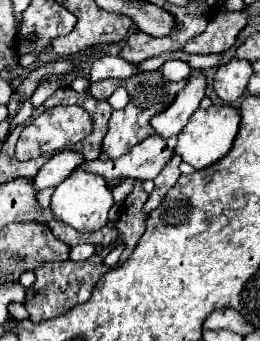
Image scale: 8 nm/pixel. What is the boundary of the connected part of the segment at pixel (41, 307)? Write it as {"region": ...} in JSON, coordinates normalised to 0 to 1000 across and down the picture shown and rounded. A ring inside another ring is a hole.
{"region":[[[400,721],[385,739],[369,739],[354,757],[323,768],[169,768],[169,780],[146,780],[131,792],[138,827],[100,845],[100,880],[92,897],[115,921],[115,938],[192,938],[215,927],[254,921],[269,903],[285,903],[308,886],[331,886],[354,862],[354,845],[369,839],[385,804],[423,798],[431,786],[400,774],[400,757],[415,751],[431,721]]]}

